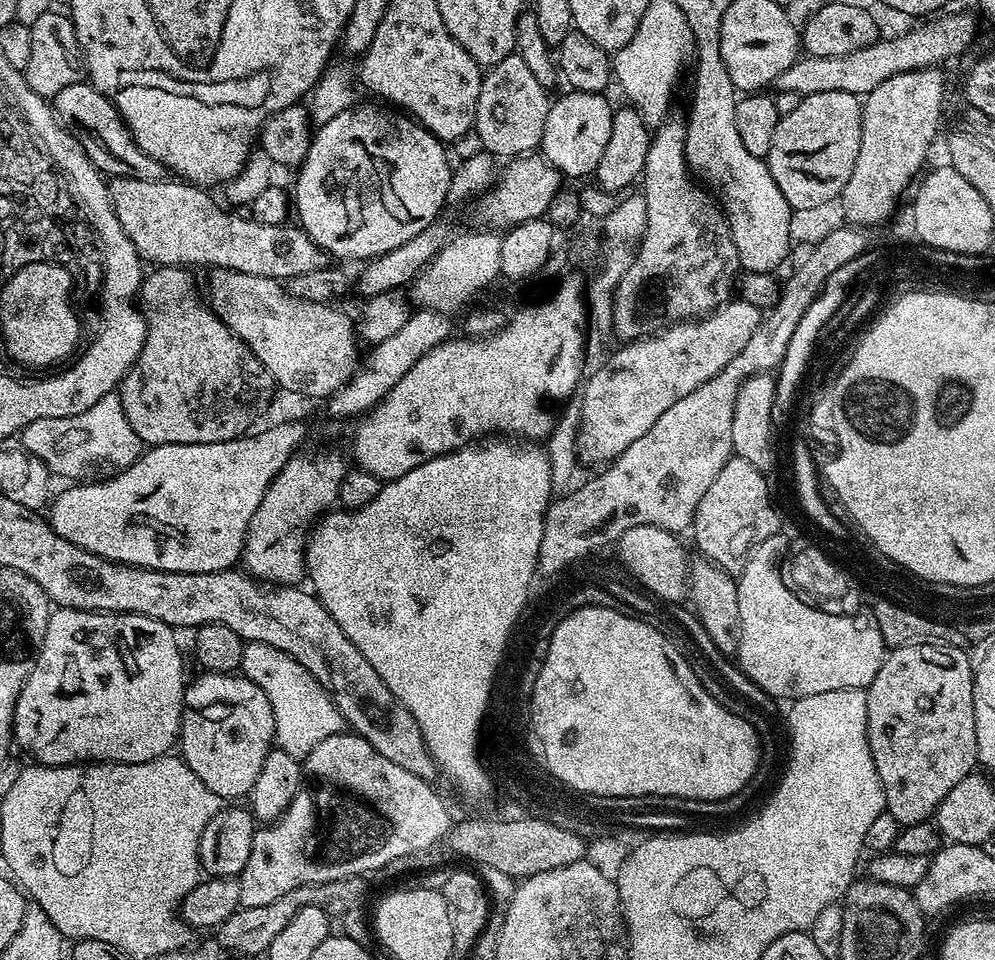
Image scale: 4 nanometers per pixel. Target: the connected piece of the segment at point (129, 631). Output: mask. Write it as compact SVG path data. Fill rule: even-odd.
M57 607L48 617L46 634L42 638L40 653L32 672L20 691L20 697L14 710L14 740L42 764L78 764L81 762L115 762L118 764L145 764L167 756L177 747L180 739L180 723L184 717L184 660L180 657L180 644L176 641L177 633L168 624L145 616L127 614L105 614L103 612L83 612L77 608Z

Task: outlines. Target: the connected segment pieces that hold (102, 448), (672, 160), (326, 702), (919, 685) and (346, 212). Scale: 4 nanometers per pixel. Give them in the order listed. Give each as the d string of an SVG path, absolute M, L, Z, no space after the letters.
M117 391L103 395L98 402L81 414L67 418L38 418L24 427L20 441L53 475L69 480L79 479L88 468L106 462L121 469L134 463L144 450L138 434L130 427Z
M665 119L652 132L650 150L646 154L646 166L642 177L642 195L646 202L646 230L640 240L633 265L618 282L613 294L613 328L615 339L620 342L642 340L654 336L665 328L701 316L727 304L733 299L734 289L741 275L740 255L734 246L730 226L715 199L688 171L684 157L686 123L683 119Z
M262 642L245 643L239 671L246 679L254 681L262 694L266 694L274 710L275 743L286 754L303 758L318 746L318 742L345 731L345 720L332 694L315 680L305 666L292 659L290 653Z
M949 644L901 645L885 655L878 674L868 683L866 718L868 745L882 782L885 809L903 826L931 821L946 794L972 774L978 763L971 655L964 648L952 648Z
M360 102L319 125L303 164L295 173L294 216L300 219L299 227L323 252L335 259L337 256L340 262L367 262L402 246L402 242L410 242L438 219L440 207L445 207L448 198L454 168L448 165L445 145L411 116L388 106L380 107L384 108Z

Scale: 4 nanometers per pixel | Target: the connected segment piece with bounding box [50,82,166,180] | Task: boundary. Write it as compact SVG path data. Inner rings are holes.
M77 82L66 86L66 90L58 90L58 94L51 97L50 103L60 123L76 135L80 147L88 155L90 162L94 162L94 166L103 172L105 177L165 179L164 165L150 158L150 154L146 154L136 145L132 131L125 126L120 112L92 83Z

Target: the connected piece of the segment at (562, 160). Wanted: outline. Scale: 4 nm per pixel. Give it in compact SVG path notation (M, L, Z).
M565 91L565 96L560 96L551 101L546 114L546 130L542 134L542 142L539 151L550 166L554 166L561 177L588 176L591 177L596 171L598 161L606 150L606 141L610 139L610 122L614 111L613 105L608 105L607 95L599 92Z

